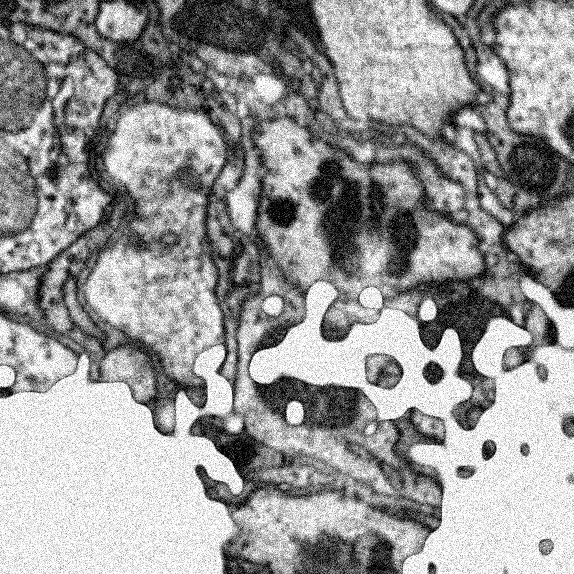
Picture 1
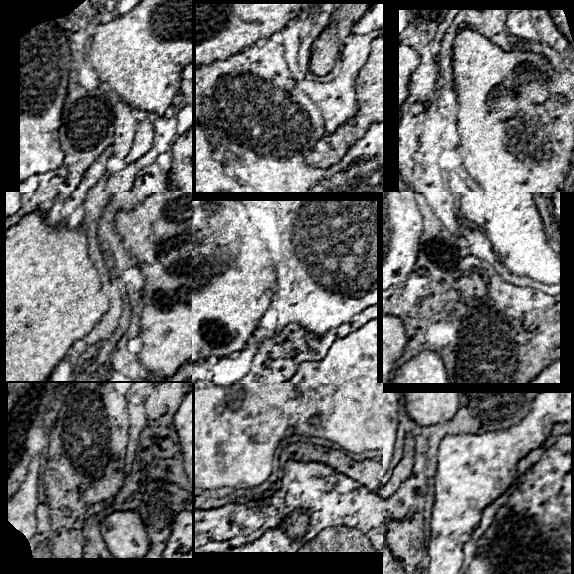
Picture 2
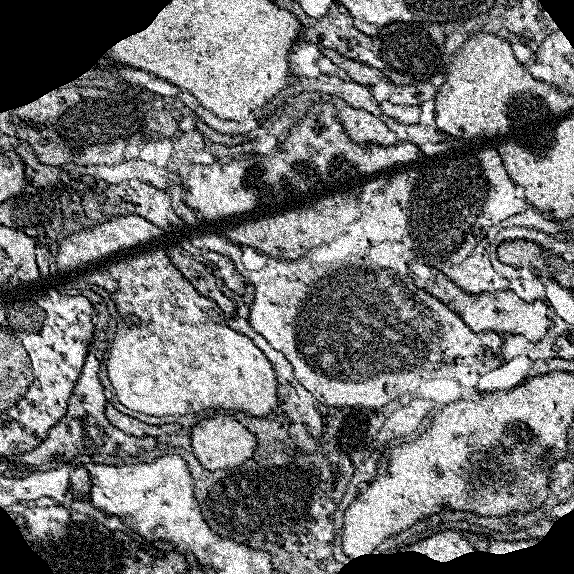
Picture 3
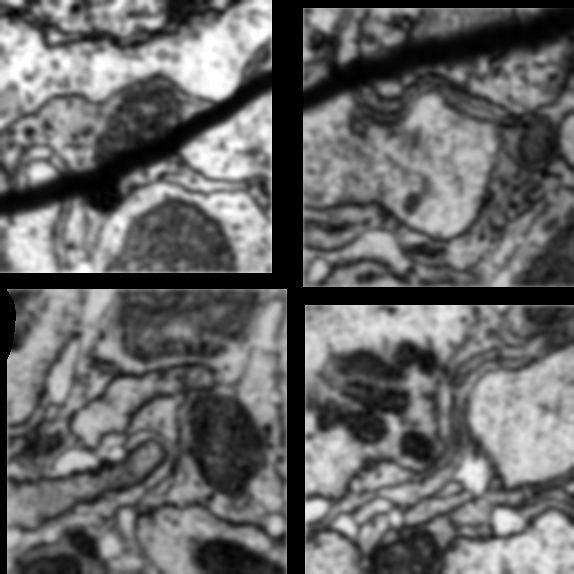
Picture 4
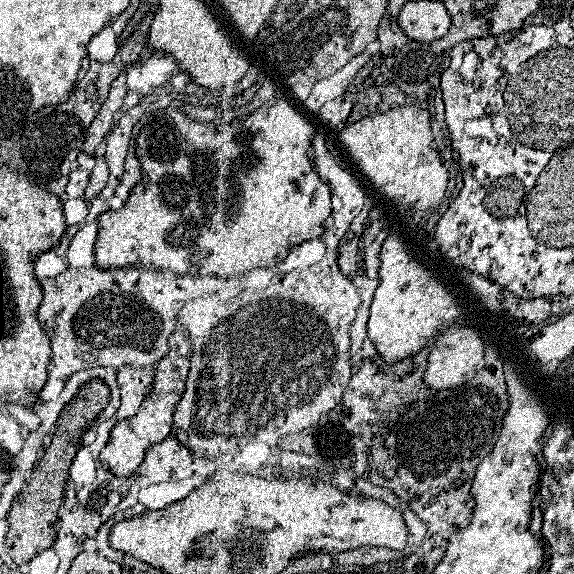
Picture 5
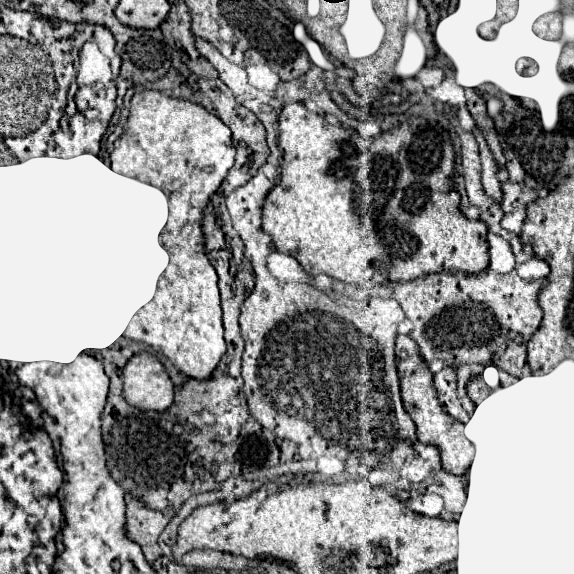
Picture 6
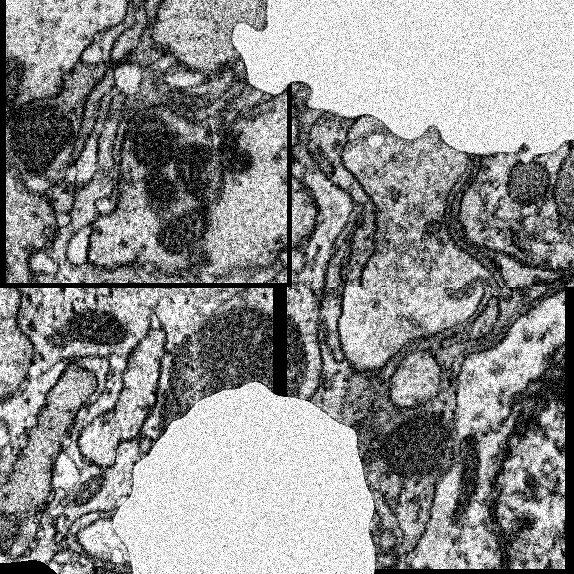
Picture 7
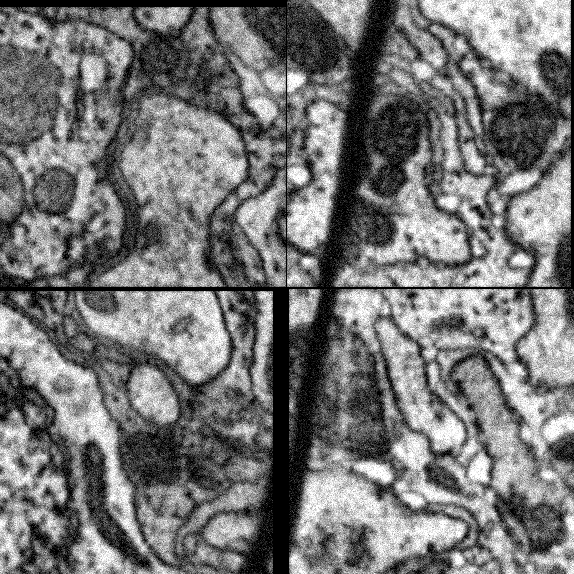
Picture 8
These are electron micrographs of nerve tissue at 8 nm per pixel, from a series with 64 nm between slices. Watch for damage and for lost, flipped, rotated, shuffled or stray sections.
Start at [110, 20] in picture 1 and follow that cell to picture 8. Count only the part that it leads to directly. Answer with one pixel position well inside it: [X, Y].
[164, 16]

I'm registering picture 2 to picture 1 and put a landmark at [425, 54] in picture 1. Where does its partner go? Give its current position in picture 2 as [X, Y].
[23, 264]

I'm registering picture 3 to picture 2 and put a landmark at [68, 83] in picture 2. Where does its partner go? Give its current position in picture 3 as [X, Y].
[446, 26]

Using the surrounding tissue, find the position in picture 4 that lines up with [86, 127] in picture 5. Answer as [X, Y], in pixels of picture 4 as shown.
[428, 527]

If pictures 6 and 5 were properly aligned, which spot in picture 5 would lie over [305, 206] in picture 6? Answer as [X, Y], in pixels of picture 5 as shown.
[282, 193]

